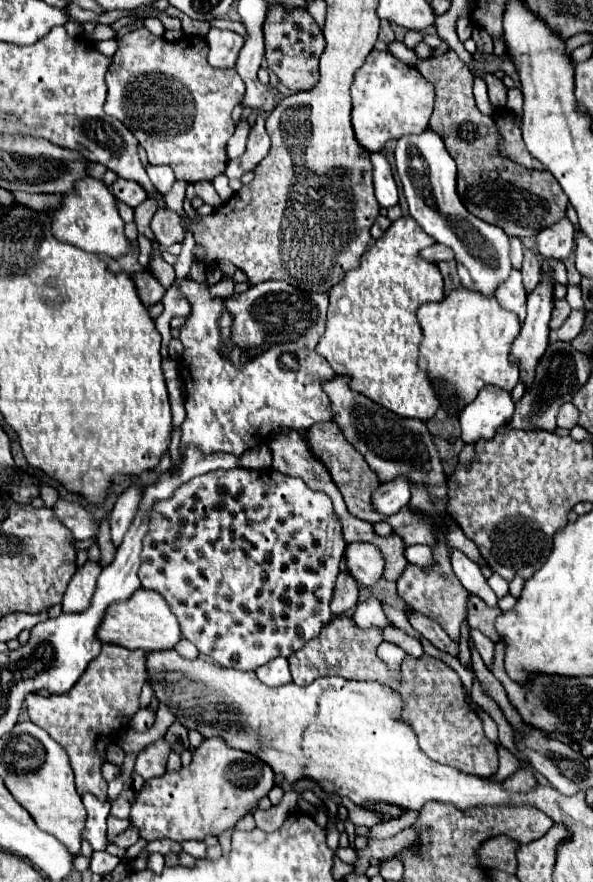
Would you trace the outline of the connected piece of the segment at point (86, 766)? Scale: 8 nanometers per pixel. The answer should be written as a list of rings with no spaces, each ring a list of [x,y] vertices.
[[[103,645],[101,653],[89,663],[89,669],[85,669],[69,693],[51,697],[41,697],[35,693],[25,699],[29,717],[35,719],[35,725],[45,729],[67,751],[79,795],[93,793],[97,799],[107,801],[107,781],[101,775],[101,765],[107,761],[107,747],[115,737],[115,717],[119,735],[131,725],[133,715],[139,711],[139,695],[145,681],[145,651]]]

